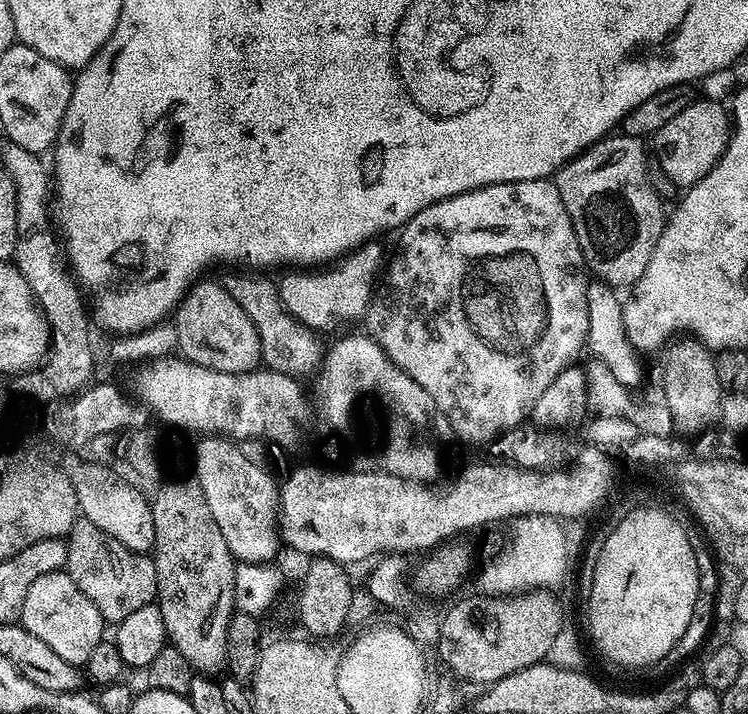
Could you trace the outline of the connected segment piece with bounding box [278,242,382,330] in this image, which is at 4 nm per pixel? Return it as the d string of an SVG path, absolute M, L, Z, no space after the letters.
M369 242L363 248L357 248L355 252L343 257L338 266L327 270L296 270L293 271L293 276L286 277L284 281L281 279L278 284L280 297L288 312L313 330L330 327L332 320L363 317L372 303L374 285L382 268L378 245L379 243Z

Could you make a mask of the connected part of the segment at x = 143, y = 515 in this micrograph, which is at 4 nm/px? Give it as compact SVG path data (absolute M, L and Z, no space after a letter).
M76 464L70 468L74 494L78 494L80 516L94 522L98 530L106 530L110 538L118 538L122 546L135 552L151 553L154 548L154 518L149 497L143 496L131 479L115 476L104 464Z

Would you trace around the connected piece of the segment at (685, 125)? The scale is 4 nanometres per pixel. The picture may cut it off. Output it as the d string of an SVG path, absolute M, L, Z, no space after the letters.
M698 98L682 114L670 118L662 130L650 137L651 151L662 162L666 178L676 184L677 189L687 190L697 184L720 161L730 139L730 112L719 100Z

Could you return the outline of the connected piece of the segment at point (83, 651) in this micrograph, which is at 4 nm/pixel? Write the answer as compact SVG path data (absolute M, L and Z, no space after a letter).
M64 570L42 574L42 578L34 581L34 586L30 586L26 593L26 602L22 602L19 623L30 630L34 638L42 638L42 642L46 642L54 654L77 666L87 665L94 646L98 646L98 642L106 636L106 622L102 614L98 614L98 606L94 606L94 602L90 602L90 598L78 590Z

